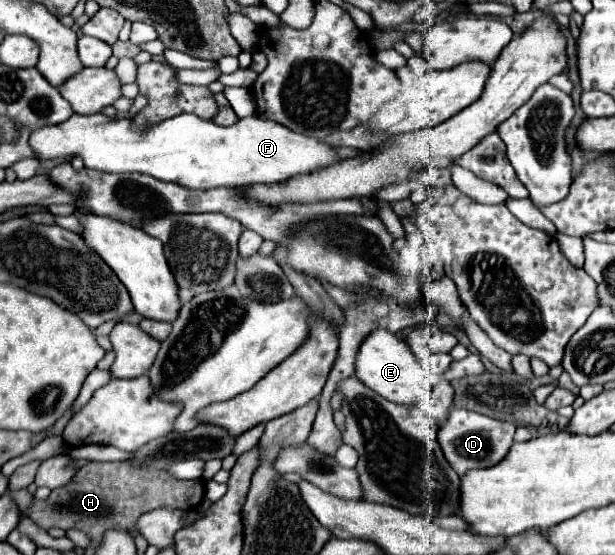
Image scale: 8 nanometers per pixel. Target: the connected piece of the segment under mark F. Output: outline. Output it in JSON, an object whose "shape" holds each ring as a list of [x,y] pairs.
{"shape":[[[73,114],[63,124],[39,128],[31,134],[29,142],[41,160],[81,156],[87,168],[103,172],[143,172],[185,188],[285,182],[301,174],[329,168],[341,160],[335,148],[323,144],[323,140],[291,132],[289,128],[283,128],[283,124],[259,116],[243,118],[227,128],[217,126],[211,120],[201,120],[195,114],[179,114],[155,124],[155,128],[149,128],[147,132],[133,132],[129,126],[131,120],[125,118]]]}

